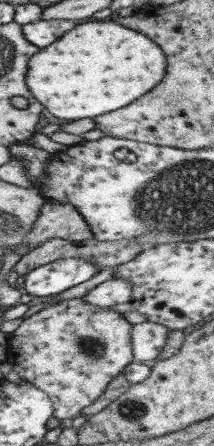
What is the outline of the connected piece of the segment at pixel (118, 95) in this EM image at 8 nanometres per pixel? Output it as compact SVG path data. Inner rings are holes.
M90 19L81 23L59 43L41 49L31 61L31 73L27 75L31 92L55 117L73 121L99 117L131 105L163 81L168 69L167 55L162 45L147 34L112 20Z

